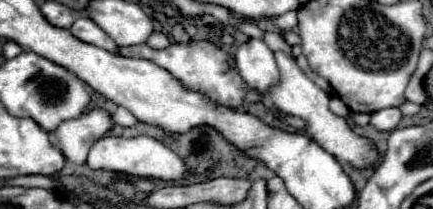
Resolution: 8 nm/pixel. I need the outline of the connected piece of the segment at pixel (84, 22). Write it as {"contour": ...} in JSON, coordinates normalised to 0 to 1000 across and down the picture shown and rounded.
{"contour":[[[182,81],[169,129],[164,129],[164,158],[196,196],[196,206],[210,206],[210,215],[224,215],[224,225],[238,225],[247,244],[270,244],[270,206],[261,206],[261,187],[252,187],[252,167],[242,167],[242,148],[233,148],[233,129],[224,129],[224,110],[215,110],[206,81]]]}

